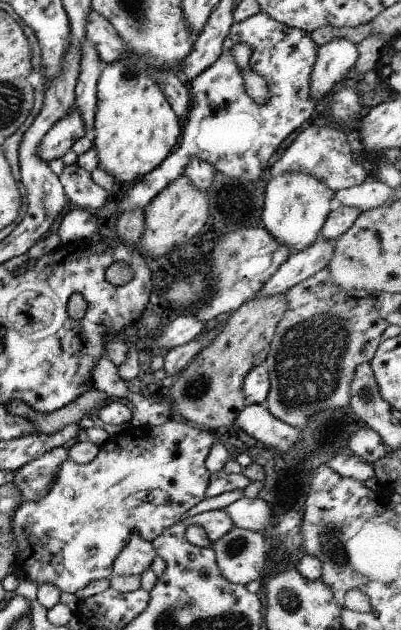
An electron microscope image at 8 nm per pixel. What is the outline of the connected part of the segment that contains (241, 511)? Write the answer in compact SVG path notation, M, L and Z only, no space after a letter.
M240 497L222 509L229 514L234 527L262 533L266 527L273 525L270 506L260 497Z

